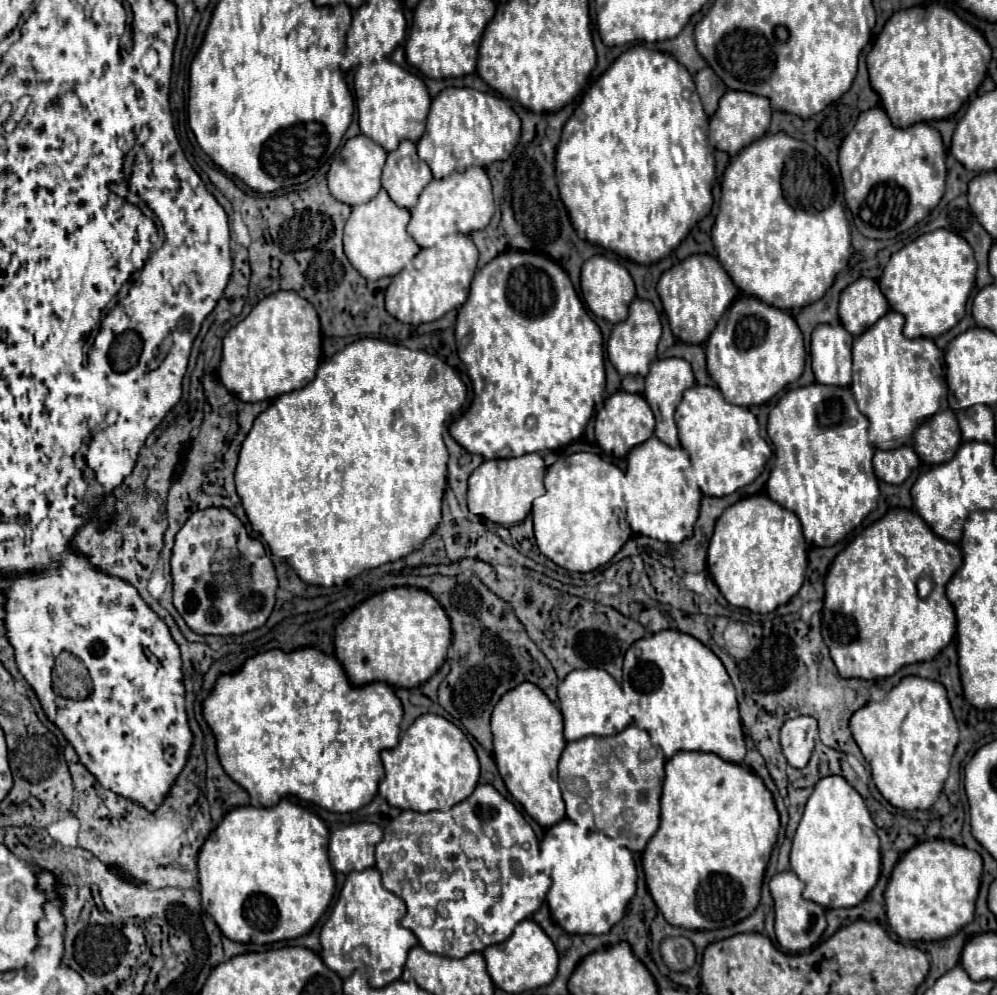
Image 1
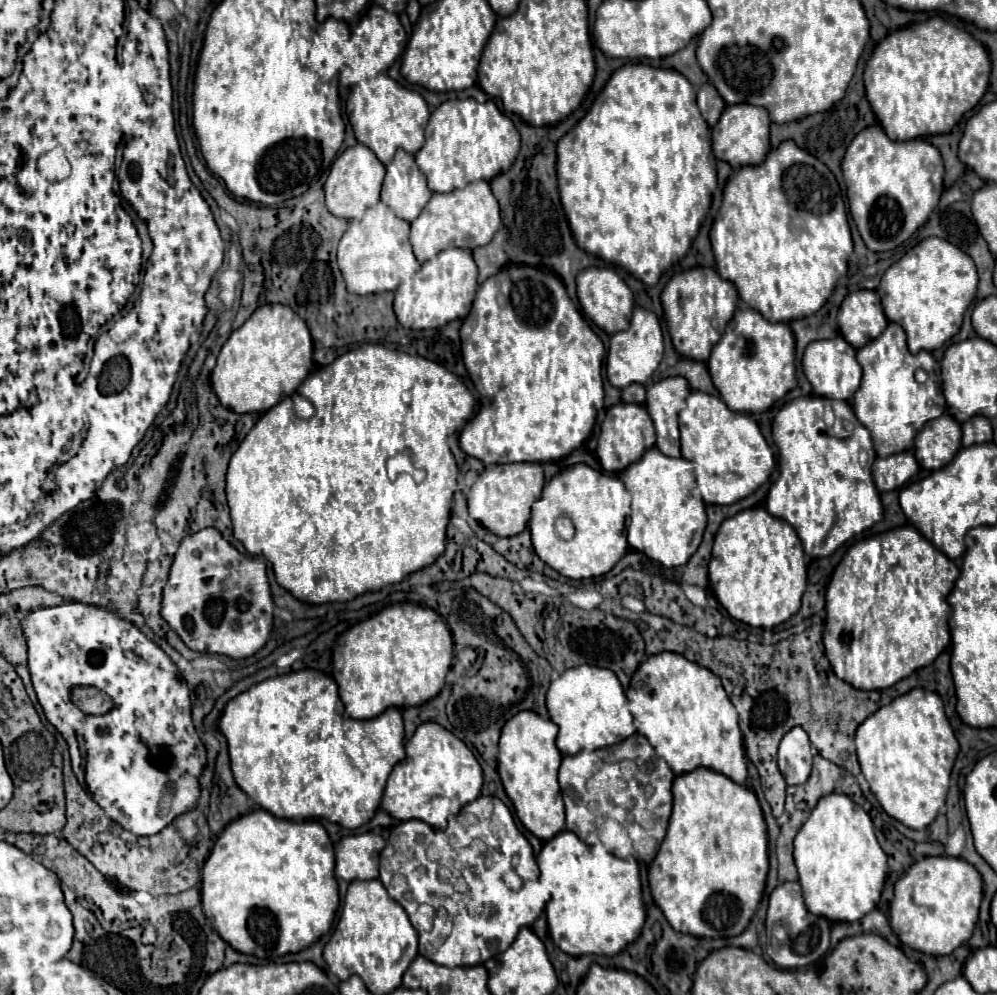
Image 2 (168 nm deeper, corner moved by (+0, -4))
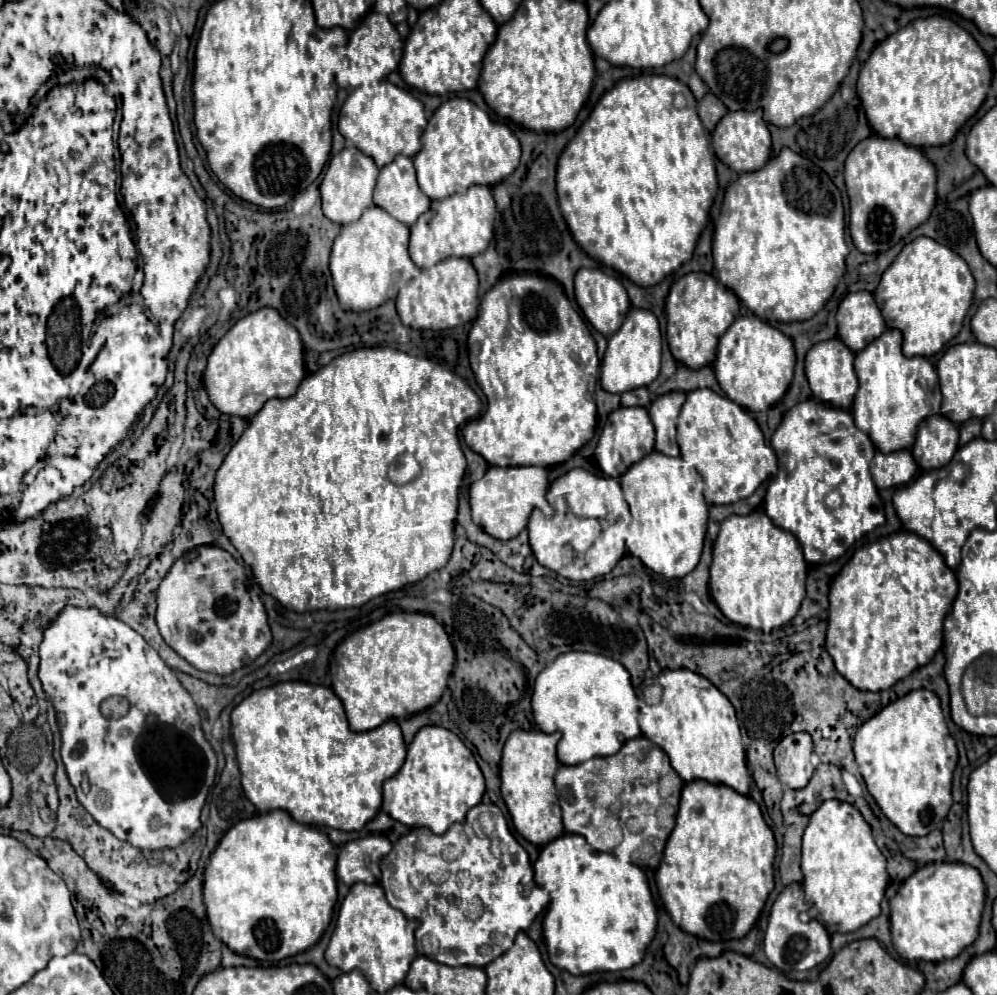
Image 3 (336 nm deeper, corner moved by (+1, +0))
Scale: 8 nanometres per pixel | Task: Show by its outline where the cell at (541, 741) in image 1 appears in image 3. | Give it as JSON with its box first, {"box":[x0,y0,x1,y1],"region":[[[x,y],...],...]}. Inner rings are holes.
{"box":[501,731,563,845],"region":[[[513,731],[503,747],[501,765],[501,796],[511,813],[511,821],[515,829],[531,843],[545,845],[555,837],[563,835],[561,823],[561,807],[557,803],[555,789],[555,773],[559,769],[559,759],[555,753],[555,745],[559,741],[559,733],[543,733],[543,731]]]}

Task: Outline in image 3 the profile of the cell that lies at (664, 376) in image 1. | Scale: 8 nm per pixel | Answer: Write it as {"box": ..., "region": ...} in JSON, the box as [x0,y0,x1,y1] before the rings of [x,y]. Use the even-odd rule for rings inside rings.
{"box":[649,391,687,457],"region":[[[671,391],[671,393],[659,395],[649,407],[649,415],[657,433],[655,449],[671,457],[679,455],[679,447],[675,441],[675,421],[681,411],[681,405],[685,403],[685,397],[687,395],[681,391]]]}

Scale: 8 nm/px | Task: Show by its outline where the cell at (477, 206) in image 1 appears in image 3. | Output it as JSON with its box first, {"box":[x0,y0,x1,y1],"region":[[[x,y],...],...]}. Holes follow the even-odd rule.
{"box":[409,185,495,267],"region":[[[473,185],[465,193],[455,193],[447,199],[431,201],[429,211],[410,228],[409,255],[417,267],[431,267],[445,257],[475,257],[483,253],[493,237],[495,199],[491,187]]]}

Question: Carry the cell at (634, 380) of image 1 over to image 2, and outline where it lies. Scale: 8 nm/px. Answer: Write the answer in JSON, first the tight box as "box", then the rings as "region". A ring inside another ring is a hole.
{"box":[622,385,646,405],"region":[[[628,385],[622,389],[622,401],[624,403],[636,403],[642,405],[646,401],[646,387],[644,385]]]}

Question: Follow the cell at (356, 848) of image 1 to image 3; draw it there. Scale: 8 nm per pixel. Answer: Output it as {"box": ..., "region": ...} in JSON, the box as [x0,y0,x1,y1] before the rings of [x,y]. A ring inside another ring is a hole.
{"box":[337,835,391,885],"region":[[[367,835],[349,841],[341,847],[337,857],[337,877],[345,885],[353,883],[379,883],[379,859],[391,851],[391,843],[385,835]]]}

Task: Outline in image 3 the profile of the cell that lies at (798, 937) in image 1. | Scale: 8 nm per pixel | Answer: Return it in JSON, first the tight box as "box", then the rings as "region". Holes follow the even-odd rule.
{"box":[763,883,831,973],"region":[[[791,883],[777,895],[777,899],[773,901],[771,913],[769,913],[763,949],[765,949],[767,959],[783,973],[789,973],[789,969],[791,971],[807,971],[807,969],[823,963],[831,955],[829,931],[815,919],[803,923],[799,919],[801,911],[803,911],[801,883]]]}

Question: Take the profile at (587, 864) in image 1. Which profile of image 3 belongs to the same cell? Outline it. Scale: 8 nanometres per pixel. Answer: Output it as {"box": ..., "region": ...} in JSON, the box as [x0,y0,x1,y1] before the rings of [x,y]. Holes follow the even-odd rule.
{"box":[533,835,657,975],"region":[[[561,835],[541,849],[533,867],[535,881],[551,895],[547,915],[543,919],[543,933],[553,965],[567,969],[573,975],[581,975],[593,971],[627,969],[643,959],[645,947],[655,935],[657,913],[645,873],[635,863],[621,861],[617,855],[595,853],[581,835]]]}

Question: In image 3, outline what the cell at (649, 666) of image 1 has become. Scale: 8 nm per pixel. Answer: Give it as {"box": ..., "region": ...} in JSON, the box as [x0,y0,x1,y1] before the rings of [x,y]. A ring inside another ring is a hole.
{"box":[637,669,751,795],"region":[[[663,669],[655,681],[663,687],[663,697],[657,705],[647,705],[637,695],[637,725],[643,737],[659,745],[669,755],[671,767],[685,783],[705,779],[709,783],[729,785],[747,795],[751,777],[739,721],[729,699],[725,699],[709,679],[689,669]]]}

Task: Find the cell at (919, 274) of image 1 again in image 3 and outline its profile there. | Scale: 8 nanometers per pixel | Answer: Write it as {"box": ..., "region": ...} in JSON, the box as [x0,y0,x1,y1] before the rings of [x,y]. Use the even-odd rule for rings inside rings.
{"box":[875,237,975,357],"region":[[[917,237],[903,247],[883,273],[875,291],[875,301],[887,327],[903,333],[903,353],[907,357],[931,357],[961,331],[973,301],[973,289],[975,279],[965,259],[935,239]]]}

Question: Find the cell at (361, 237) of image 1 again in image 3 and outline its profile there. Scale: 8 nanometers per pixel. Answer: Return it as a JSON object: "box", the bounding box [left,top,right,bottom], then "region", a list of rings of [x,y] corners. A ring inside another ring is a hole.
{"box":[329,205,417,311],"region":[[[377,205],[365,209],[361,219],[343,225],[339,237],[333,243],[329,261],[341,307],[347,311],[367,311],[379,307],[387,299],[393,299],[417,271],[409,257],[407,243],[409,227],[393,219],[385,209]]]}

